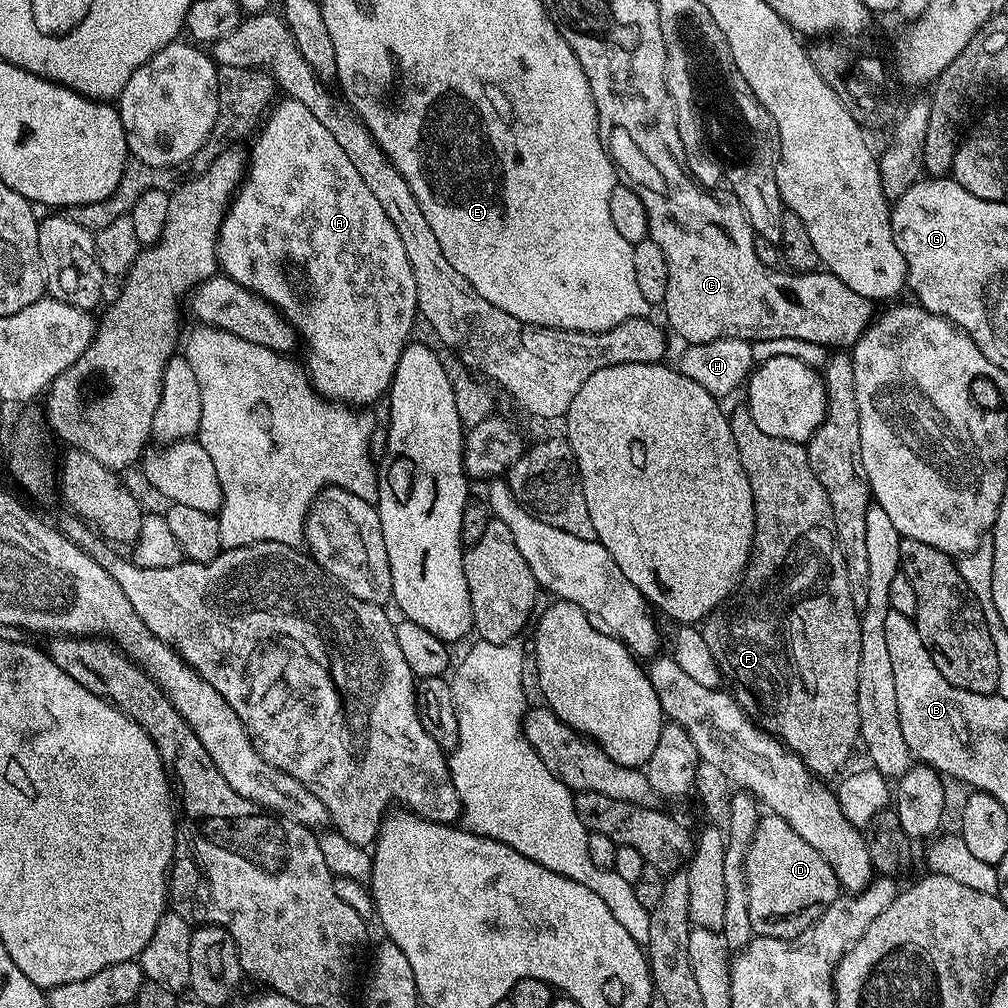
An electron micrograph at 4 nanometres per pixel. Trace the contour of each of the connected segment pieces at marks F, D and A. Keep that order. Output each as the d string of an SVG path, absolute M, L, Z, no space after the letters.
M740 406L736 413L731 413L732 433L734 434L734 442L738 446L738 454L742 458L742 466L746 470L746 478L750 478L750 490L754 494L754 510L756 511L756 533L754 534L754 542L752 543L752 556L748 560L748 565L744 571L744 575L738 585L738 591L735 593L734 600L740 604L732 604L733 602L725 603L723 606L716 609L715 612L710 613L707 620L703 621L702 631L706 640L706 645L709 646L711 654L717 663L717 668L720 671L725 681L732 683L730 691L736 697L736 701L740 703L740 707L744 709L747 716L752 717L752 721L763 728L765 732L769 732L771 736L781 740L786 747L799 756L804 761L804 765L808 767L809 772L817 778L825 778L824 776L832 776L848 759L852 756L852 747L858 744L860 740L860 719L858 718L858 658L862 654L862 634L860 633L860 612L857 609L852 591L850 590L850 582L846 578L846 562L844 555L840 549L840 543L836 540L836 523L834 522L834 514L830 506L830 498L826 494L826 490L822 490L822 482L818 482L818 474L814 474L814 470L810 466L810 458L808 457L807 447L803 444L795 444L789 440L782 438L770 438L770 434L762 434L762 430L758 430L758 426L754 426L754 418L750 418L747 407Z
M761 815L746 854L750 926L756 936L789 940L802 934L841 895L834 870L785 820Z
M280 98L280 99L277 99L277 100L276 100L276 101L275 101L275 103L273 103L273 104L272 104L272 105L271 105L271 108L270 108L270 111L269 111L269 112L268 112L268 113L267 113L267 116L266 116L266 119L265 119L265 120L264 120L264 121L263 121L263 124L262 124L262 127L261 127L261 128L260 128L260 129L259 129L259 131L257 131L257 132L256 132L256 133L255 133L255 136L254 136L254 139L255 139L255 138L256 138L256 141L254 141L254 142L253 142L253 144L252 144L252 152L251 152L251 148L250 148L250 155L249 155L249 156L248 156L248 157L247 157L247 160L246 160L246 175L245 175L245 177L244 177L244 179L243 179L243 180L241 180L241 181L240 181L240 186L239 186L239 188L237 188L237 189L236 189L236 191L235 191L235 193L234 193L234 195L233 195L233 197L232 197L232 203L231 203L231 204L229 204L229 206L228 206L228 211L227 211L227 212L225 212L225 213L224 213L224 220L223 220L223 222L221 222L221 224L220 224L220 237L219 237L219 238L218 238L218 242L217 242L217 243L216 243L216 262L217 262L217 265L218 265L218 268L219 268L219 271L220 271L220 272L221 272L221 273L223 273L223 275L225 275L225 276L229 276L229 277L230 277L230 279L231 279L231 280L233 280L233 281L234 281L234 282L238 282L238 283L239 283L239 284L241 284L241 286L242 286L242 287L243 287L243 288L249 288L249 290L251 290L251 291L252 291L252 292L253 292L253 293L254 293L254 294L258 294L258 295L259 295L259 296L260 296L260 297L262 297L262 299L263 299L263 300L268 300L268 301L269 301L269 302L270 302L270 303L271 303L271 304L272 304L272 305L273 305L273 306L275 306L275 307L276 307L276 309L278 309L278 310L279 310L279 312L281 312L281 314L282 314L282 315L283 315L283 316L284 316L284 317L286 317L286 319L287 319L287 320L288 320L288 323L289 323L289 324L291 324L291 325L292 325L292 327L293 327L293 328L295 328L295 329L296 329L296 331L297 331L297 333L298 333L298 336L299 336L299 339L300 339L300 340L301 340L301 341L303 341L303 343L304 343L304 340L305 340L305 342L306 342L306 343L308 343L308 353L306 353L306 354L305 354L305 356L304 356L304 360L305 360L305 361L304 361L304 360L303 360L303 363L304 363L304 364L305 364L305 365L306 365L306 375L307 375L307 377L308 377L308 379L309 379L309 381L310 381L310 383L311 383L311 385L312 385L312 387L313 387L313 389L315 389L315 391L317 391L317 392L319 392L319 393L320 393L320 395L321 395L321 396L323 396L323 397L325 397L325 398L327 398L327 399L329 399L329 400L331 400L331 401L333 401L333 402L339 402L339 403L341 403L341 404L343 404L343 405L345 405L345 406L368 406L368 405L364 405L364 404L372 404L372 403L374 403L374 402L375 402L375 400L376 400L376 399L378 399L378 398L379 398L379 396L380 396L380 399L381 399L381 397L383 397L383 396L384 396L384 395L385 395L385 393L387 393L387 391L388 391L388 389L389 389L389 388L391 388L391 386L392 386L392 379L393 379L393 378L394 378L394 370L395 370L395 369L396 369L396 367L397 367L397 366L398 366L398 358L399 358L399 357L400 357L400 355L401 355L401 354L402 354L402 350L403 350L403 349L404 349L404 348L405 348L405 346L406 346L406 345L408 345L408 343L409 343L409 342L410 342L410 337L411 337L411 336L408 336L408 335L410 335L410 334L411 334L411 332L412 332L412 323L414 323L414 322L415 322L415 320L418 320L418 309L417 309L417 307L416 307L416 287L415 287L415 286L414 286L414 270L410 270L410 261L408 261L408 259L407 259L407 258L406 258L406 250L405 250L405 249L404 249L404 247L403 247L403 246L402 246L402 238L398 238L398 230L394 230L394 222L390 222L390 217L389 217L389 216L387 216L387 214L386 214L386 210L382 210L382 206L381 206L381 205L380 205L380 203L379 203L379 202L377 202L377 200L375 200L375 199L374 199L374 193L373 193L373 192L372 192L372 191L371 191L371 190L370 190L370 189L369 189L369 188L367 188L367 186L366 186L366 182L362 182L362 178L361 178L361 176L359 176L359 174L358 174L358 169L356 169L356 167L354 167L354 162L350 162L350 158L346 158L346 150L342 150L342 146L338 146L338 142L337 142L337 141L336 141L336 139L335 139L335 138L334 138L334 134L330 134L330 130L326 130L326 126L322 126L322 122L318 122L318 118L314 118L314 114L310 114L310 110L306 110L306 106L302 106L302 102L298 102L298 101L297 101L297 100L293 100L293 99L291 99L291 98Z

